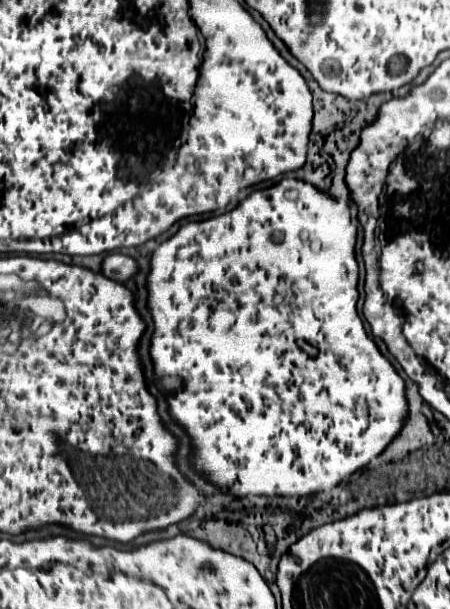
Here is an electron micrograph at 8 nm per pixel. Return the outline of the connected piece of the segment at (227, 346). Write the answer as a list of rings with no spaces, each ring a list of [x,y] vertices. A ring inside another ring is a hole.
[[[282,180],[272,188],[252,192],[232,212],[208,218],[204,222],[182,224],[180,230],[170,240],[162,242],[152,256],[152,270],[148,276],[148,308],[154,318],[154,336],[150,354],[156,372],[162,372],[162,376],[176,374],[184,380],[180,394],[170,396],[168,400],[170,414],[190,432],[194,440],[196,468],[206,474],[210,482],[228,488],[230,494],[238,498],[248,494],[308,496],[332,488],[340,480],[354,474],[358,468],[366,468],[404,426],[404,418],[408,414],[408,404],[404,398],[404,380],[396,374],[394,366],[380,354],[376,342],[366,336],[366,330],[356,310],[358,264],[354,258],[354,244],[356,226],[352,226],[350,222],[350,210],[346,202],[338,202],[330,194],[318,192],[318,188],[306,182]],[[292,190],[296,190],[296,198],[288,198],[288,192]],[[302,342],[308,344],[308,350],[302,348]]]

